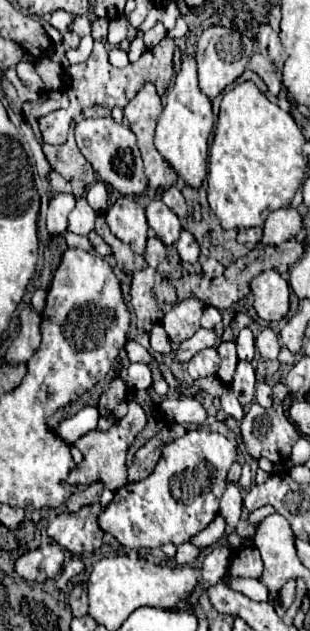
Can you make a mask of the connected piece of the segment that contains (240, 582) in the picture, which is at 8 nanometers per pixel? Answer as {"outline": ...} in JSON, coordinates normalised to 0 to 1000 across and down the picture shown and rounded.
{"outline":[[[726,908],[713,918],[706,918],[719,927],[784,940],[790,946],[816,949],[816,952],[861,952],[868,940],[855,933],[855,927],[835,921],[835,918],[810,918],[810,914],[745,914],[739,908]]]}

